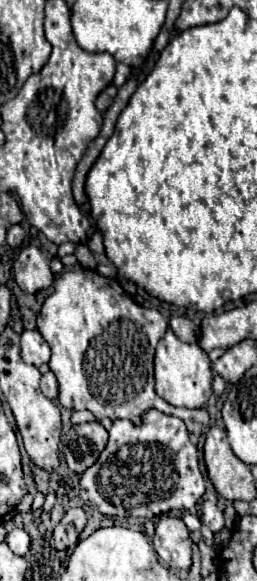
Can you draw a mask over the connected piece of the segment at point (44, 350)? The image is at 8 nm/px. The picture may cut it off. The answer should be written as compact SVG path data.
M32 330L32 332L24 332L22 334L22 358L40 368L42 364L48 364L50 362L50 346L48 342L40 336L38 330Z

